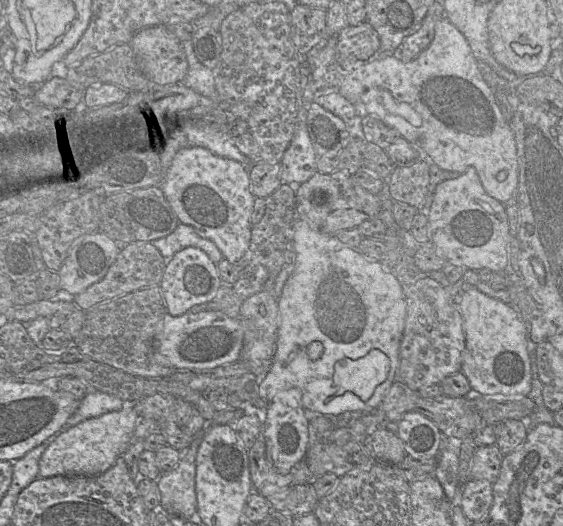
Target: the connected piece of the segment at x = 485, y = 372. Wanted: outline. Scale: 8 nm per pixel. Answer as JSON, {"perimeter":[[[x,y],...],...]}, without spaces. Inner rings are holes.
{"perimeter":[[[471,288],[462,295],[458,309],[465,336],[461,371],[468,379],[471,391],[483,396],[528,396],[531,390],[528,336],[516,311],[477,288]]]}

